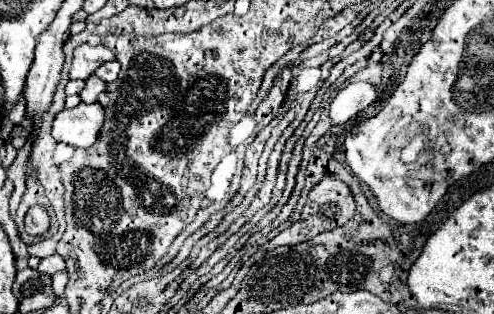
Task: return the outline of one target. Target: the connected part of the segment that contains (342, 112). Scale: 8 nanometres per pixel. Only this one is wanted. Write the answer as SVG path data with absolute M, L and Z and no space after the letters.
M353 82L343 88L329 104L329 116L333 124L345 124L355 114L363 112L377 100L377 86L371 82Z

